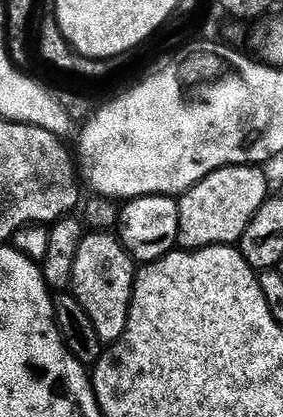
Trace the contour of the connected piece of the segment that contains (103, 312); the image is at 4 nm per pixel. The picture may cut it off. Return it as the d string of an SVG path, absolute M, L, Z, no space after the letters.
M90 232L83 237L80 252L76 252L76 268L72 268L72 293L87 312L92 324L95 325L97 335L104 344L113 344L120 340L120 336L124 336L130 315L130 301L134 295L135 277L136 262L122 245L117 233Z

